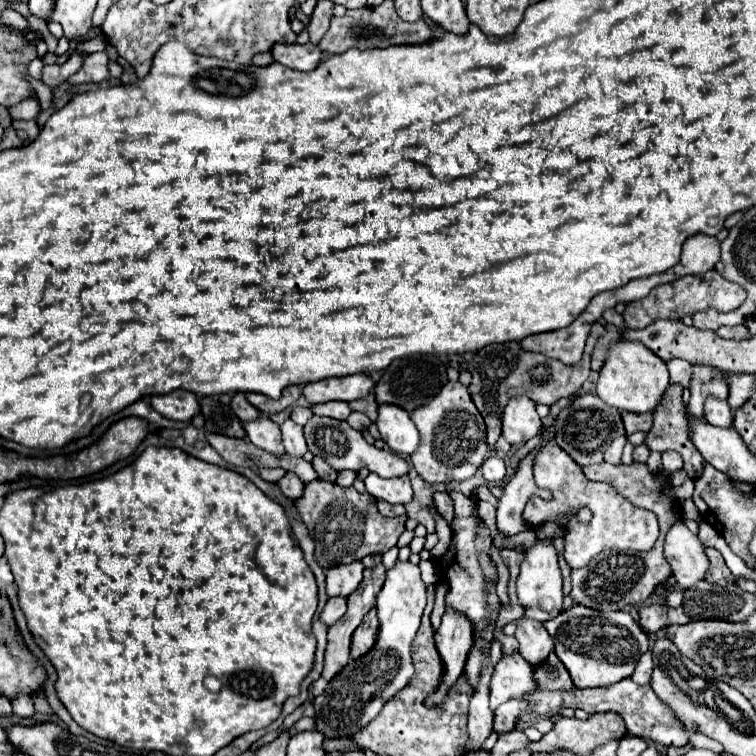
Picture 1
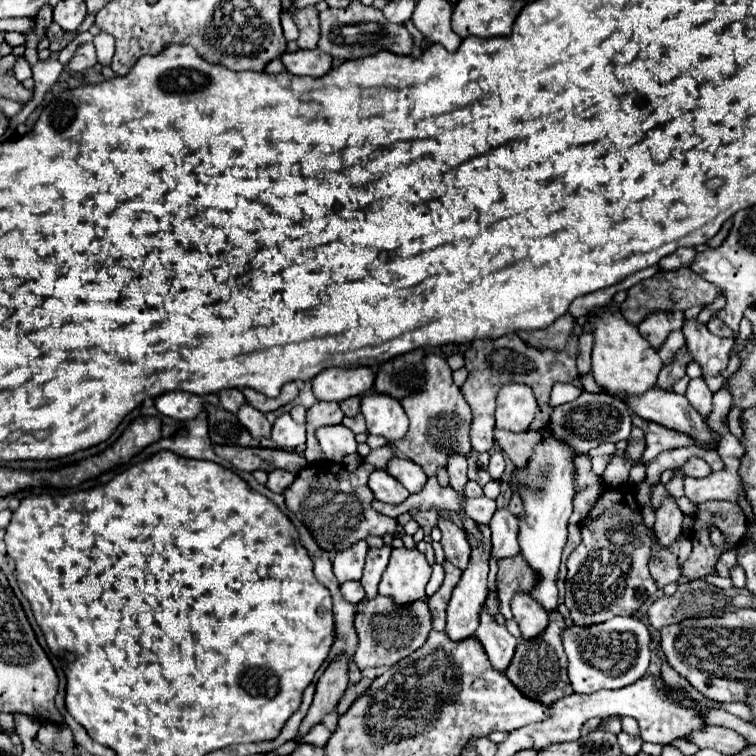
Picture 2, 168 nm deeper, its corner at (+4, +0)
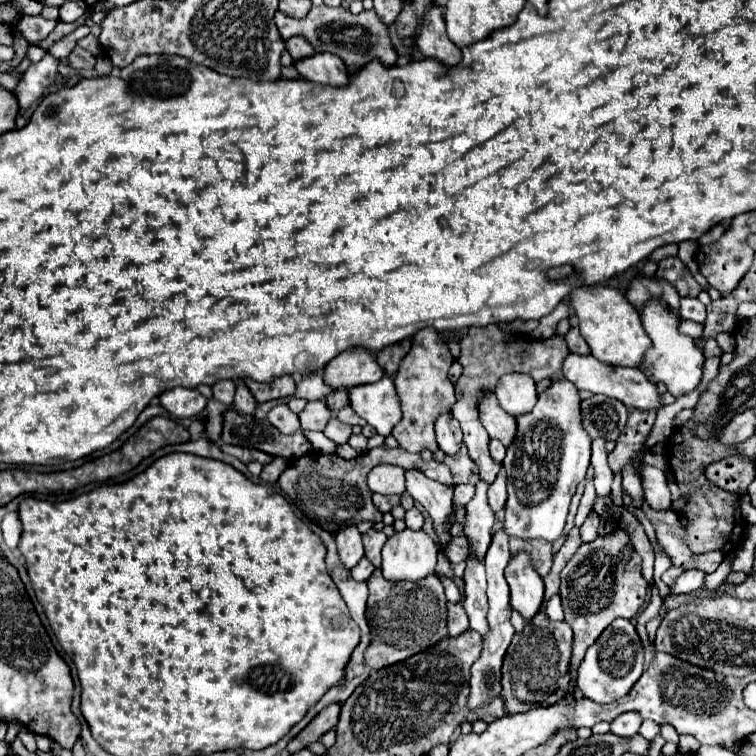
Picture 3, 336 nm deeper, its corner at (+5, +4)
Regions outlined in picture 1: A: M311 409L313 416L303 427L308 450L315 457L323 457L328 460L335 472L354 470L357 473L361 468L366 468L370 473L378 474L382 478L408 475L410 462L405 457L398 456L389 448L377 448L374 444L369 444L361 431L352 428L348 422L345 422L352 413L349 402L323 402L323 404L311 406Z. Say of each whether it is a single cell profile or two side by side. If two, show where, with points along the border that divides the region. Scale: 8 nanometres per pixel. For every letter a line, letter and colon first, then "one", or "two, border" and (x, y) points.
A: two, border (313, 414), (329, 416), (345, 420)

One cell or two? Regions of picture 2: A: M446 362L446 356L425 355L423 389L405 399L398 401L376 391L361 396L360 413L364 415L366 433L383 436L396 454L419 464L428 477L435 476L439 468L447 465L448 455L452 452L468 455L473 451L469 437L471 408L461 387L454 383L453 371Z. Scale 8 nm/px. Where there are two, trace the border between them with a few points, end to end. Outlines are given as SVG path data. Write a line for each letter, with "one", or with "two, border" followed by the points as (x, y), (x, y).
A: two, border (399, 400), (401, 407), (407, 415), (408, 426), (404, 435), (391, 445)

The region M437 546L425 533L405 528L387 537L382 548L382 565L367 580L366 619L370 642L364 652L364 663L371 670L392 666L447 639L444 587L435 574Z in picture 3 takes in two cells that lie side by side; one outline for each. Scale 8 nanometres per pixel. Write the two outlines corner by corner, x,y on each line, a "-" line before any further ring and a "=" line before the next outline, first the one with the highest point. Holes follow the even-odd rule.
405,528
387,537
382,548
380,571
384,580
419,583
423,578
435,574
437,546
425,533
=
376,569
367,580
368,599
366,619
370,628
370,642
364,652
364,663
371,670
392,666
447,639
446,600
444,587
436,574
419,583
390,582

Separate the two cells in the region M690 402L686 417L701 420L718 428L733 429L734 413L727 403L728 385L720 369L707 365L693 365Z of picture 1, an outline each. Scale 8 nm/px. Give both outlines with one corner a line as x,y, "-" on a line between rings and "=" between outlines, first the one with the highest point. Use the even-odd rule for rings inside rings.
693,365
689,390
690,402
686,406
688,422
705,421
704,404
708,397
724,401
727,401
728,397
728,385
723,378
722,371
707,365
=
708,397
704,404
705,422
718,428
733,429
734,413
727,401

